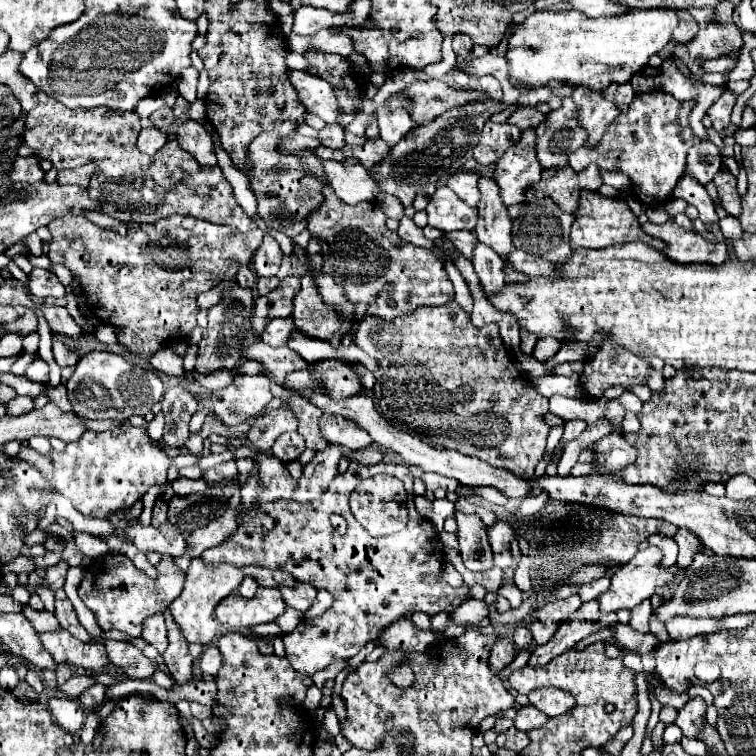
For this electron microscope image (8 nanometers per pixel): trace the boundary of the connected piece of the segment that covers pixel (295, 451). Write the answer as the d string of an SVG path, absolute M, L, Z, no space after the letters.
M299 432L281 434L281 436L275 440L273 448L271 448L273 456L277 456L277 458L283 460L283 462L297 460L303 450L305 450L305 440L303 440L303 436L301 436Z

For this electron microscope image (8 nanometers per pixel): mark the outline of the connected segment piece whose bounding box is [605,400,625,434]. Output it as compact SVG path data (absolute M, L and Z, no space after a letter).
M611 400L609 406L607 406L607 410L605 410L605 418L607 418L611 424L619 426L619 434L623 434L623 428L621 428L623 416L625 416L625 408L623 408L617 400Z

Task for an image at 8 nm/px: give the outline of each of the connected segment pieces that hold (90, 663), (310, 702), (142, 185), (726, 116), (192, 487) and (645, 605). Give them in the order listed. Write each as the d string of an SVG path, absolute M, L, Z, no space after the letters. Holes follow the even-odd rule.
M57 628L57 632L43 632L39 634L39 638L45 650L53 656L57 664L65 662L65 664L73 664L79 668L95 670L95 672L99 672L103 666L109 664L103 644L99 642L83 644L77 638L69 636L65 628Z
M311 686L307 690L305 700L303 700L303 708L317 708L319 706L319 700L321 700L321 690L317 686Z
M37 90L37 98L39 104L27 114L25 120L25 146L35 150L35 158L53 162L57 170L73 169L80 164L95 162L97 174L93 174L87 190L93 198L99 196L99 208L103 214L113 216L111 208L123 208L121 212L125 212L125 208L127 212L133 212L135 208L135 222L157 222L173 214L189 214L213 224L235 226L241 232L249 232L255 228L255 222L235 202L233 188L225 180L219 166L197 164L190 154L181 150L175 140L169 142L165 146L167 152L159 152L159 156L141 154L137 148L141 118L137 116L137 112L117 112L107 110L105 106L91 110L71 110L43 90ZM171 150L175 150L175 154ZM161 198L163 204L159 208L157 200Z
M727 88L727 90L721 94L721 98L709 108L707 116L711 118L711 124L713 124L713 128L715 128L717 132L731 122L731 110L733 110L733 106L735 106L735 100L737 100L737 96Z
M185 476L177 478L173 484L173 490L177 496L183 496L183 494L193 494L193 492L205 492L207 490L207 484L203 480L189 480Z
M650 599L643 600L639 605L631 610L630 626L642 633L650 631L650 614L652 605Z

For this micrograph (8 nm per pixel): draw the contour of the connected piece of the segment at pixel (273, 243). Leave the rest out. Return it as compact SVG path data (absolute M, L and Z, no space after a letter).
M265 234L261 246L255 250L255 256L253 256L255 274L263 276L263 278L273 278L279 272L281 260L283 260L283 252L281 252L277 240L271 238L269 234Z

